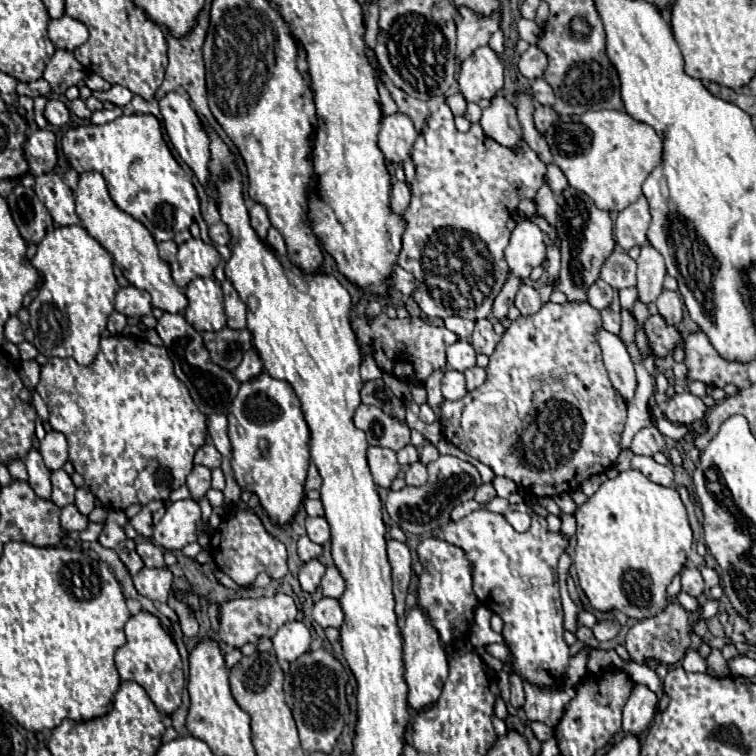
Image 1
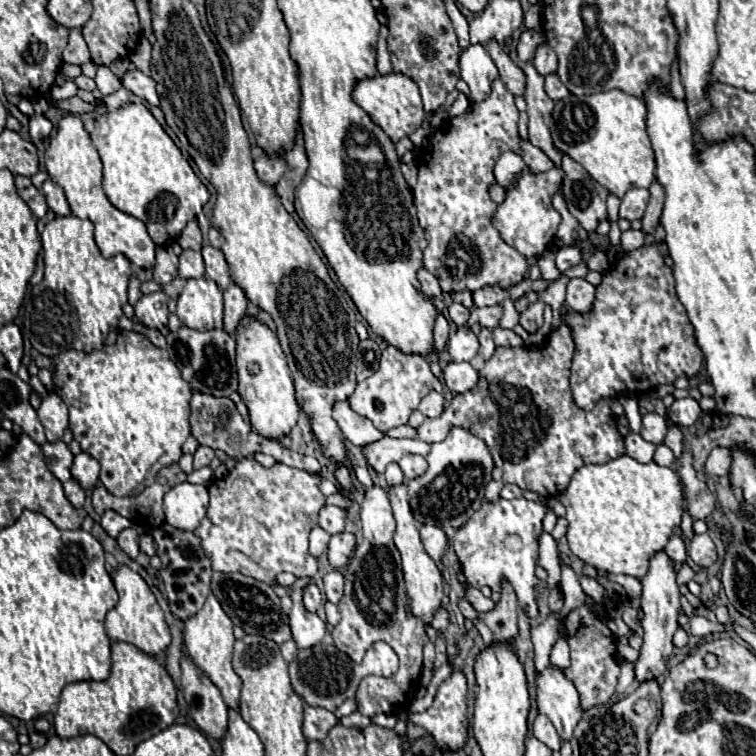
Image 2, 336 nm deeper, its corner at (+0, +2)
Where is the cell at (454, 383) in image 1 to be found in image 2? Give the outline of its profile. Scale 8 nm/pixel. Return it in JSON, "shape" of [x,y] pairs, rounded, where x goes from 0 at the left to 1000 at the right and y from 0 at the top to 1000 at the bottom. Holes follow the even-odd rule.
{"shape":[[[595,479],[587,487],[587,505],[598,521],[619,519],[632,508],[632,492],[619,479]]]}

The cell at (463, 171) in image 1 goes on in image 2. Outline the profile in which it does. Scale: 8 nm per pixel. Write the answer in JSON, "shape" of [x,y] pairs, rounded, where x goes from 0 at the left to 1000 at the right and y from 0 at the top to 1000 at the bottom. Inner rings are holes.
{"shape":[[[656,103],[651,108],[648,124],[638,135],[624,135],[622,143],[601,156],[593,156],[561,190],[553,206],[553,243],[548,254],[548,272],[553,275],[556,299],[563,307],[566,328],[561,331],[561,354],[571,360],[585,378],[587,389],[601,384],[632,384],[640,378],[661,378],[675,381],[693,370],[698,352],[696,341],[685,336],[685,331],[675,328],[656,302],[651,299],[651,286],[656,270],[648,265],[646,246],[653,241],[651,222],[664,198],[688,201],[685,193],[685,143],[680,138],[680,127],[669,119],[667,108]]]}

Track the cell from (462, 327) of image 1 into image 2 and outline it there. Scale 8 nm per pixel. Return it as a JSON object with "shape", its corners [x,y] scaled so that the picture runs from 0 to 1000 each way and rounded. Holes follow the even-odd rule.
{"shape":[[[595,402],[593,413],[595,413],[595,421],[601,423],[603,431],[614,431],[619,426],[619,421],[622,421],[622,410],[616,405],[611,405],[611,402]]]}

